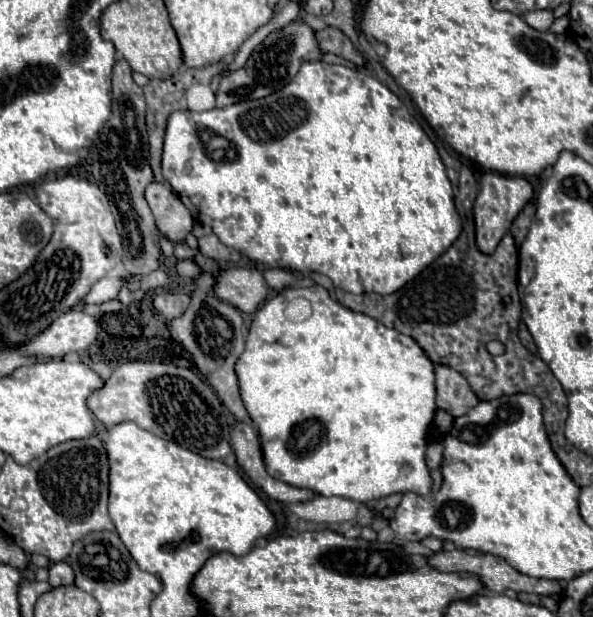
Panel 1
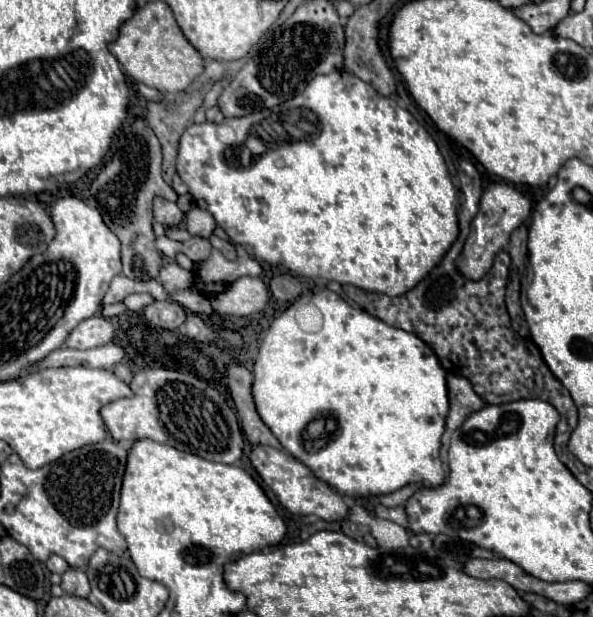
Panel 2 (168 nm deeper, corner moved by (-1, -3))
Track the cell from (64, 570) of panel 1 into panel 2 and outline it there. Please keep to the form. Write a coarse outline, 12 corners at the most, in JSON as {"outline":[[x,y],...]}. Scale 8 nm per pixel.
{"outline":[[78,568],[64,572],[66,594],[88,598],[88,576]]}

